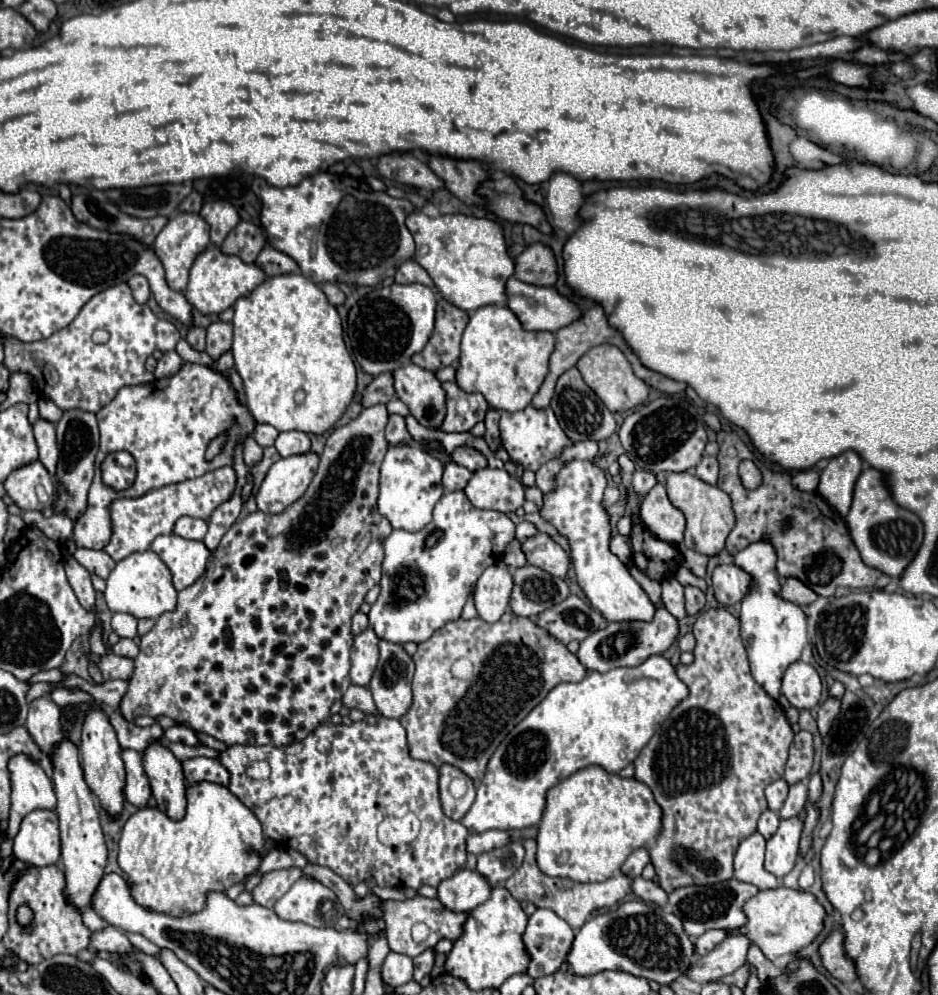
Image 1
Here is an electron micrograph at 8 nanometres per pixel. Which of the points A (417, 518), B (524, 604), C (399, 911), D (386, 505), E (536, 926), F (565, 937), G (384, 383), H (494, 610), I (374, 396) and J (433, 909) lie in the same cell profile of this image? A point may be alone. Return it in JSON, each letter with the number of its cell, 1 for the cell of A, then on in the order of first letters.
{"A":1,"B":2,"C":3,"D":1,"E":4,"F":4,"G":5,"H":6,"I":5,"J":3}

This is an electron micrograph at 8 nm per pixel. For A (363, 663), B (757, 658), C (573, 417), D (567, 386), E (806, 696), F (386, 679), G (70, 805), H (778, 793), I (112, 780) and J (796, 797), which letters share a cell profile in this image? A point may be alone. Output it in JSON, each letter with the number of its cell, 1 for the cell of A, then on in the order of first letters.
{"A":1,"B":2,"C":3,"D":3,"E":4,"F":5,"G":6,"H":7,"I":8,"J":9}

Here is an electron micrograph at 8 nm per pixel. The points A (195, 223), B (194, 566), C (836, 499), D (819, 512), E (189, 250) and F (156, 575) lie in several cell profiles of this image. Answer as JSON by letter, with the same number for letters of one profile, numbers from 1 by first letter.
{"A":1,"B":2,"C":3,"D":4,"E":1,"F":5}

